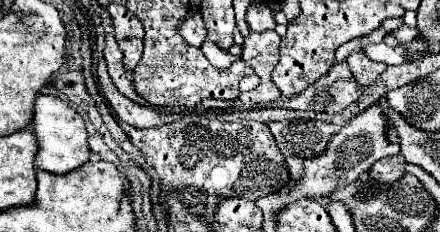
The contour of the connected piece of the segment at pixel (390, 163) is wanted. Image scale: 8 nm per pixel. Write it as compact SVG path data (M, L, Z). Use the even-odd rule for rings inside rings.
M401 153L393 155L393 157L385 157L369 169L369 177L375 187L393 183L403 175L405 175L405 157L401 157Z

